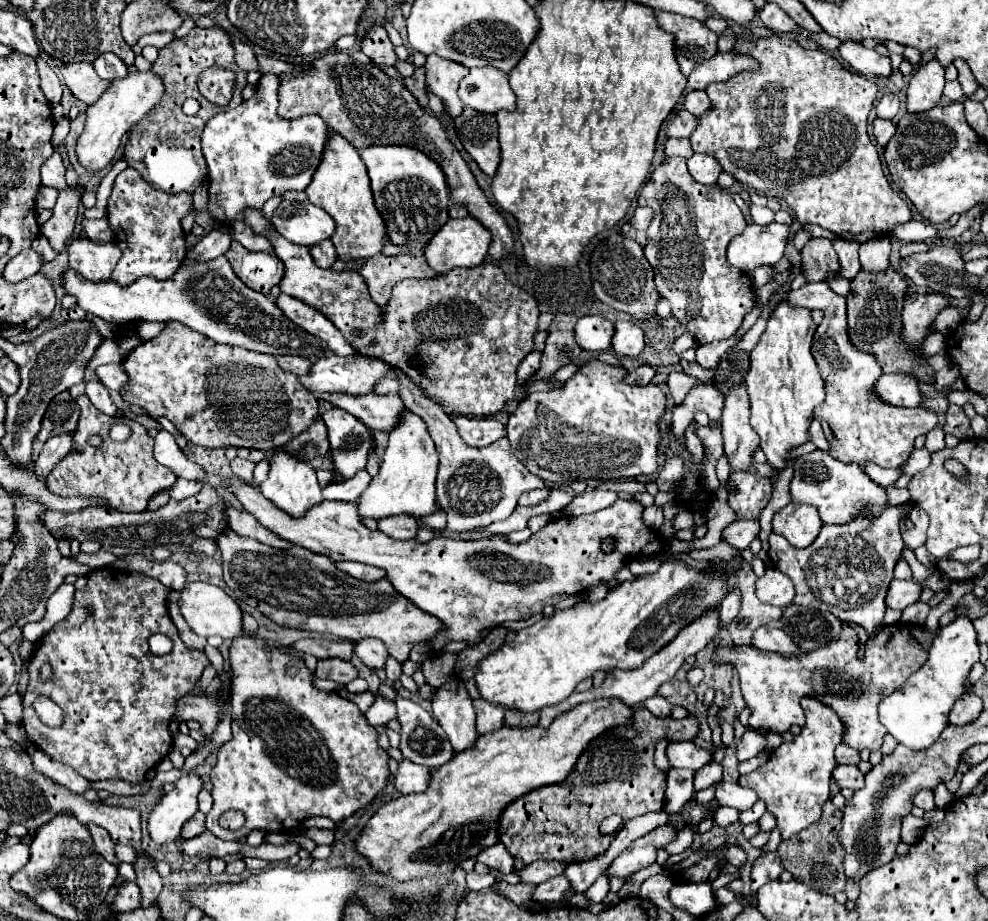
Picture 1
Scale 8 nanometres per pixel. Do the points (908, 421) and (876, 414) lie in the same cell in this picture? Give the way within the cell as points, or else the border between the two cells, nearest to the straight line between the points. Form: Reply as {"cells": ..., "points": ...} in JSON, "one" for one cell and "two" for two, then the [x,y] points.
{"cells":"one","points":[[892,421]]}

